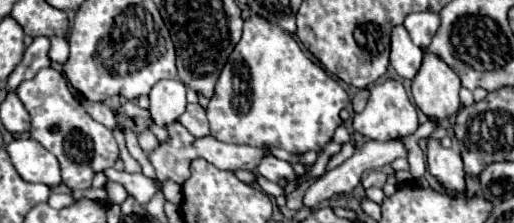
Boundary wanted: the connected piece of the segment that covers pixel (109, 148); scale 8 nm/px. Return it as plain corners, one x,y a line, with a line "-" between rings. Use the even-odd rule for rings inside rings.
45,67
31,81
21,83
17,95
31,115
31,137
57,157
63,183
69,189
87,189
91,187
95,173
113,167
119,157
117,141
105,125
93,121
85,113
81,103
71,95
63,73

